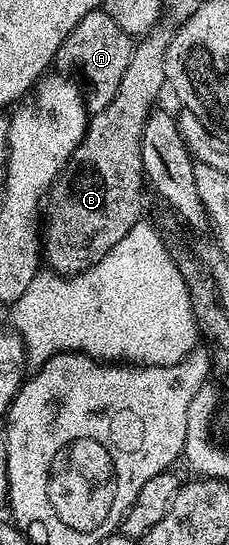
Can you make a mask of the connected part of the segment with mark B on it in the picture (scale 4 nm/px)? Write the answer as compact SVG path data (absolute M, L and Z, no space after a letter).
M166 25L155 26L149 34L134 42L128 72L124 72L124 80L120 80L120 92L116 92L116 97L112 104L108 104L108 108L104 108L87 121L85 136L48 191L44 202L44 233L40 238L40 250L44 255L45 265L47 262L50 265L47 267L55 274L81 274L89 266L95 266L105 254L116 248L116 244L120 244L120 240L124 240L124 236L128 236L128 232L143 217L144 175L140 140L144 136L144 124L148 124L148 116L159 105L158 97L166 86L164 60L175 31L173 25Z

